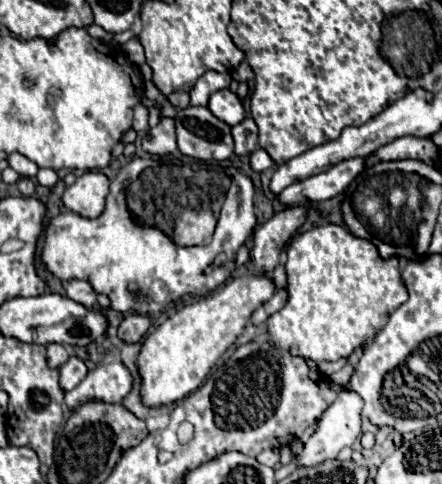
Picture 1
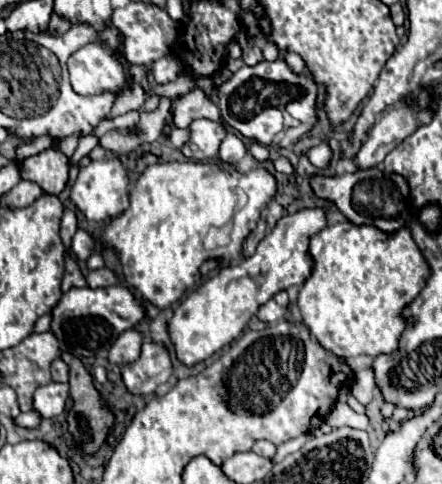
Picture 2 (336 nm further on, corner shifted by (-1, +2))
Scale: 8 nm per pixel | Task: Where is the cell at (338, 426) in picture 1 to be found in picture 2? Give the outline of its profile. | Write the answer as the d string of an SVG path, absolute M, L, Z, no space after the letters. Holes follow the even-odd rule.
M367 366L367 368L361 368L357 374L355 374L355 382L351 386L351 392L353 396L361 402L361 404L369 404L371 398L373 398L373 390L375 390L375 376L373 376L373 370Z

